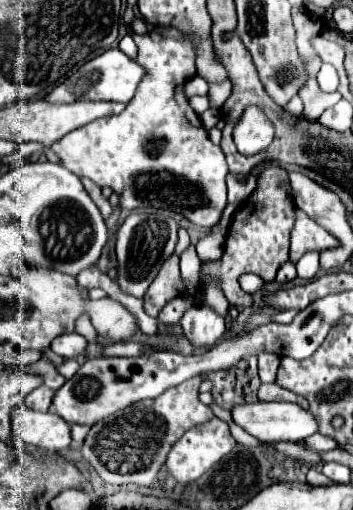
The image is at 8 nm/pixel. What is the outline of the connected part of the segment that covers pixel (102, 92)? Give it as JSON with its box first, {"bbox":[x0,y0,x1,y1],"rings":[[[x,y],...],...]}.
{"bbox":[46,49,142,103],"rings":[[[108,49],[106,53],[84,63],[64,83],[54,87],[52,93],[48,93],[46,101],[52,101],[52,103],[74,103],[74,101],[120,101],[120,103],[128,103],[134,97],[140,79],[142,79],[142,69],[140,69],[140,65],[136,65],[136,61],[128,59],[120,49]]]}

